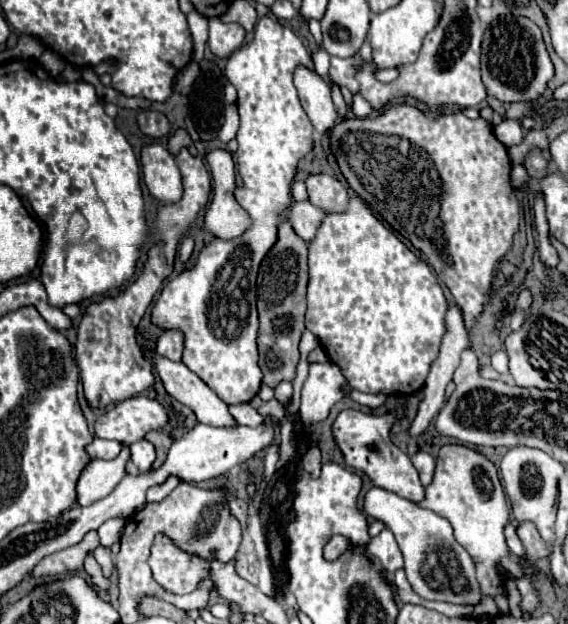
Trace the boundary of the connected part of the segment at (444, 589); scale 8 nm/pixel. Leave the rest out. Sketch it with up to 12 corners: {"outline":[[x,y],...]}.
{"outline":[[381,487],[365,513],[393,531],[423,599],[477,605],[473,559],[447,519]]}

